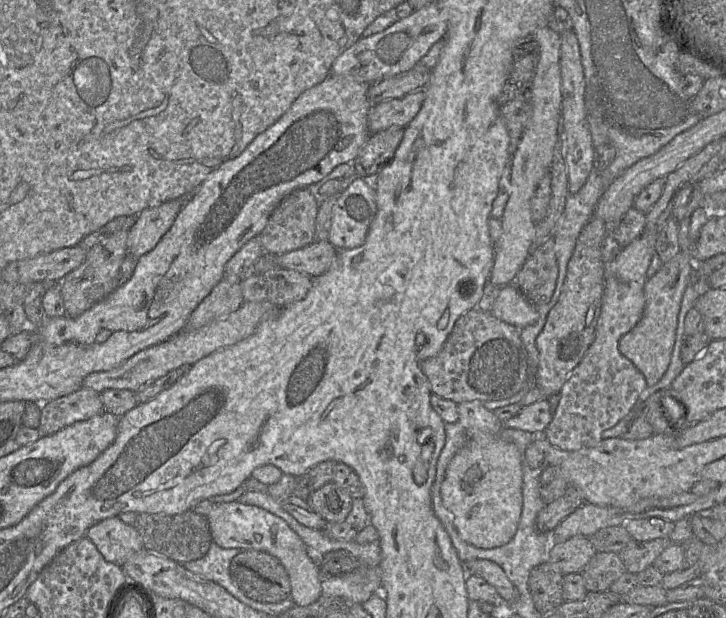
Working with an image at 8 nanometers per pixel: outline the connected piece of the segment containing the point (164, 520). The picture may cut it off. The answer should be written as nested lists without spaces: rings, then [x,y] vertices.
[[[191,510],[175,515],[140,513],[134,527],[143,539],[145,550],[164,555],[180,564],[206,555],[213,541],[207,518]]]

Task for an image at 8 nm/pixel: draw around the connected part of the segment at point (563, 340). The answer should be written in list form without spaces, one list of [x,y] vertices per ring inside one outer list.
[[[595,216],[583,228],[568,263],[559,300],[549,312],[544,328],[537,337],[535,384],[546,397],[560,393],[569,374],[580,363],[595,339],[606,280],[601,247],[607,235],[605,223]]]

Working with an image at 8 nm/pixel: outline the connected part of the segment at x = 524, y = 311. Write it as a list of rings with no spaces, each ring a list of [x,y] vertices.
[[[513,283],[500,287],[499,294],[489,313],[519,329],[536,323],[539,318],[537,308]]]

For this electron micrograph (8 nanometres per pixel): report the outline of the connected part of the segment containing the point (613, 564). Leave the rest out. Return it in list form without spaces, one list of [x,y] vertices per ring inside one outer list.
[[[596,552],[580,574],[587,591],[605,592],[626,571],[618,553]]]

